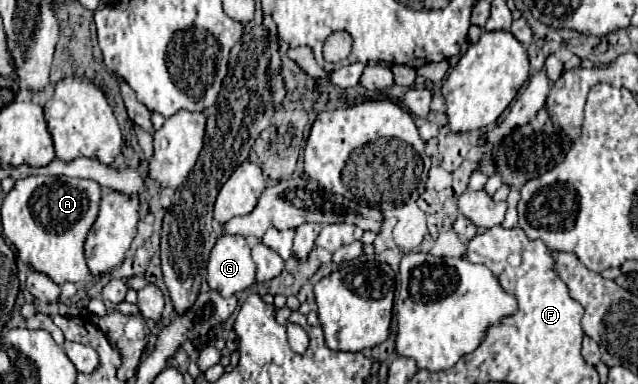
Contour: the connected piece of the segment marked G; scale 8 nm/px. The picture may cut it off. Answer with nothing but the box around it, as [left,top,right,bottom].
[207,234,255,296]

